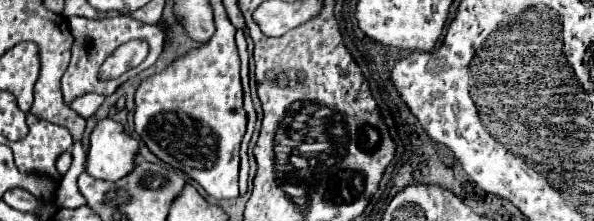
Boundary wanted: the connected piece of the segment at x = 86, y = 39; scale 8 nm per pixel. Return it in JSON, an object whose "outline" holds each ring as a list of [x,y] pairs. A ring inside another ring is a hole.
{"outline":[[[79,16],[69,17],[68,24],[70,32],[74,37],[74,43],[72,45],[72,57],[69,66],[61,79],[61,90],[66,104],[68,104],[68,99],[80,97],[84,93],[98,93],[98,95],[104,95],[104,97],[112,95],[124,81],[128,81],[130,77],[138,75],[140,71],[148,69],[158,59],[158,55],[162,53],[164,35],[162,35],[158,25],[144,25],[144,23],[140,23],[140,21],[132,19],[132,17],[128,17],[128,19],[122,17],[122,19],[94,20]],[[132,39],[144,39],[150,45],[148,57],[138,67],[126,71],[118,79],[112,79],[110,83],[100,83],[100,77],[98,77],[100,65],[118,49],[118,43],[128,43]]]}

